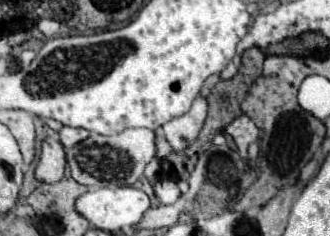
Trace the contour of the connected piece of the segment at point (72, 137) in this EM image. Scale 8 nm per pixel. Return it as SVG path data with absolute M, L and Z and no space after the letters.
M62 127L62 131L60 131L60 141L62 141L62 145L68 149L68 147L72 147L72 145L84 141L88 135L90 135L90 131L86 131L86 129Z

